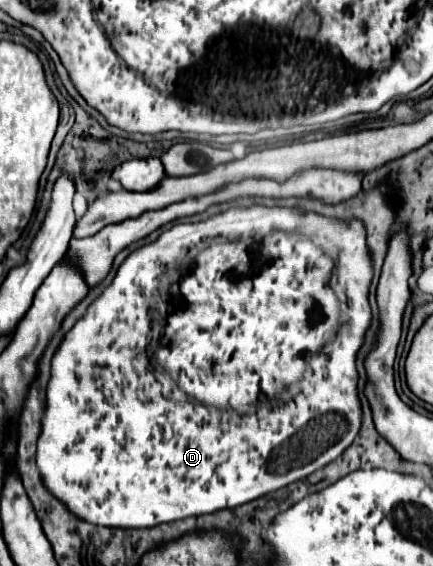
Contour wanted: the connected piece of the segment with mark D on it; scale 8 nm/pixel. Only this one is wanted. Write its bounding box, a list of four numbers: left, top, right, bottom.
[37,205,373,529]

